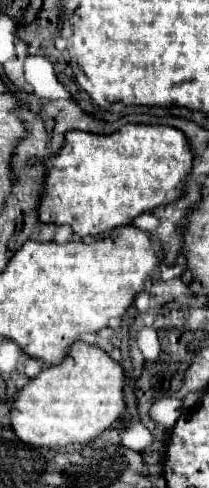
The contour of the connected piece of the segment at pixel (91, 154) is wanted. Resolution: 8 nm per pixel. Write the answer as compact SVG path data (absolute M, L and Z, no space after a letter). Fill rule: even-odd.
M125 125L113 135L69 131L65 139L67 143L63 145L63 149L47 159L49 167L45 183L45 201L39 207L39 219L57 225L71 225L73 231L81 237L105 235L109 231L115 231L117 227L131 225L133 219L145 211L175 203L183 195L187 177L193 169L193 155L189 143L185 143L185 135L181 135L181 131L177 131L175 127Z

